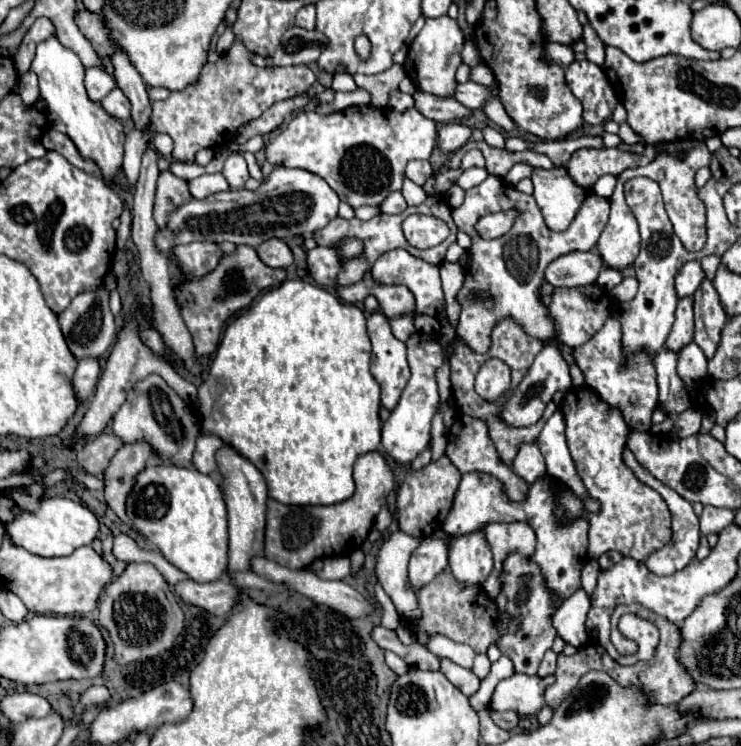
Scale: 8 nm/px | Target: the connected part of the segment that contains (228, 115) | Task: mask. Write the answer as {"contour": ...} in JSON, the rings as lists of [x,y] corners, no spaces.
{"contour":[[[234,41],[230,51],[216,63],[206,63],[200,77],[186,89],[172,91],[164,101],[154,101],[152,129],[168,133],[174,139],[172,157],[176,161],[194,161],[196,151],[212,145],[226,145],[230,141],[228,129],[232,129],[234,139],[238,127],[258,119],[274,103],[306,93],[314,81],[316,75],[306,65],[260,69],[252,65],[246,47],[240,41]]]}

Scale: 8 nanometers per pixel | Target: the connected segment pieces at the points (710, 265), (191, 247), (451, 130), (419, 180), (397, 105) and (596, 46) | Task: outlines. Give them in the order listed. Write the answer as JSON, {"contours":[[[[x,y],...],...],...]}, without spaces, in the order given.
{"contours":[[[[706,255],[706,257],[702,257],[702,259],[700,259],[700,265],[702,265],[702,269],[704,269],[706,277],[712,281],[712,279],[714,279],[714,275],[716,275],[716,271],[718,271],[720,257],[718,257],[718,255]]],[[[198,241],[188,245],[174,247],[174,255],[180,261],[180,267],[190,277],[204,277],[218,265],[218,259],[222,257],[222,251],[216,243],[210,241]]],[[[448,123],[438,131],[438,149],[444,155],[450,155],[454,151],[458,151],[472,135],[472,129],[460,123]]],[[[410,161],[406,165],[406,177],[412,179],[416,185],[424,185],[432,175],[432,167],[428,161]]],[[[394,91],[388,105],[392,109],[396,109],[396,111],[406,111],[406,109],[414,107],[414,97],[412,95],[406,95],[406,93],[400,93],[400,91]]],[[[590,25],[584,27],[584,35],[582,35],[584,43],[586,43],[586,59],[596,63],[598,67],[604,65],[604,43],[598,39],[598,35],[594,35],[594,29]]]]}

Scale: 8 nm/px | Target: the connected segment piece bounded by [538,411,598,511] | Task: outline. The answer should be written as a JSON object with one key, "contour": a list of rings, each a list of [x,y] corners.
{"contour":[[[556,411],[544,425],[542,433],[538,435],[538,447],[546,459],[546,467],[548,467],[548,475],[560,479],[564,485],[568,485],[578,497],[586,499],[586,511],[596,511],[598,503],[594,499],[586,497],[586,487],[582,483],[582,479],[576,473],[574,461],[570,457],[570,451],[566,447],[566,439],[564,439],[564,417],[560,411]]]}

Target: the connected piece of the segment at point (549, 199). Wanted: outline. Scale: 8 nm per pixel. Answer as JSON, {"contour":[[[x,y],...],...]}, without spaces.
{"contour":[[[562,167],[550,171],[534,169],[532,183],[534,197],[542,209],[546,225],[556,233],[564,231],[586,199],[586,191],[582,191],[582,187],[578,187]]]}

